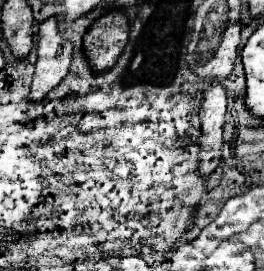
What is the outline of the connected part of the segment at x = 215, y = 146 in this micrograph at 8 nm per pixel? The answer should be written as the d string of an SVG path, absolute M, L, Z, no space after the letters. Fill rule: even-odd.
M214 83L208 89L204 89L204 99L198 115L200 115L198 171L206 179L220 165L222 125L226 115L226 91L222 89L222 85Z

